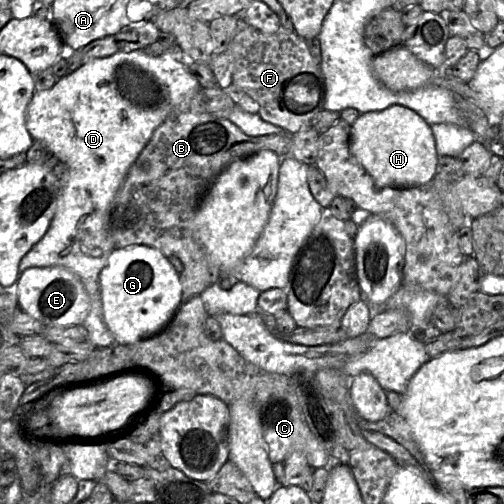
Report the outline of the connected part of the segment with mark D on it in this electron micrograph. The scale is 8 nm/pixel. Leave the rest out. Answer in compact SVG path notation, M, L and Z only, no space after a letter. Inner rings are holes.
M119 50L109 57L95 58L90 60L75 71L68 73L63 78L58 79L50 90L34 92L34 95L27 107L26 128L28 132L34 141L43 142L53 153L53 155L66 165L67 183L59 197L54 217L47 232L20 260L19 274L23 273L26 269L31 267L53 266L62 266L75 273L82 281L90 299L89 311L84 322L82 323L82 326L84 326L84 328L87 330L89 342L94 347L107 347L110 346L111 343L111 337L109 336L103 322L103 307L99 285L100 272L105 266L109 256L115 250L113 239L108 227L110 207L115 199L117 192L122 186L130 167L150 140L154 130L172 114L179 114L186 111L189 108L192 98L200 90L203 89L198 80L190 72L188 64L178 61L168 54L163 54L161 56L151 56L148 55L144 50L135 50L132 52L123 52Z

